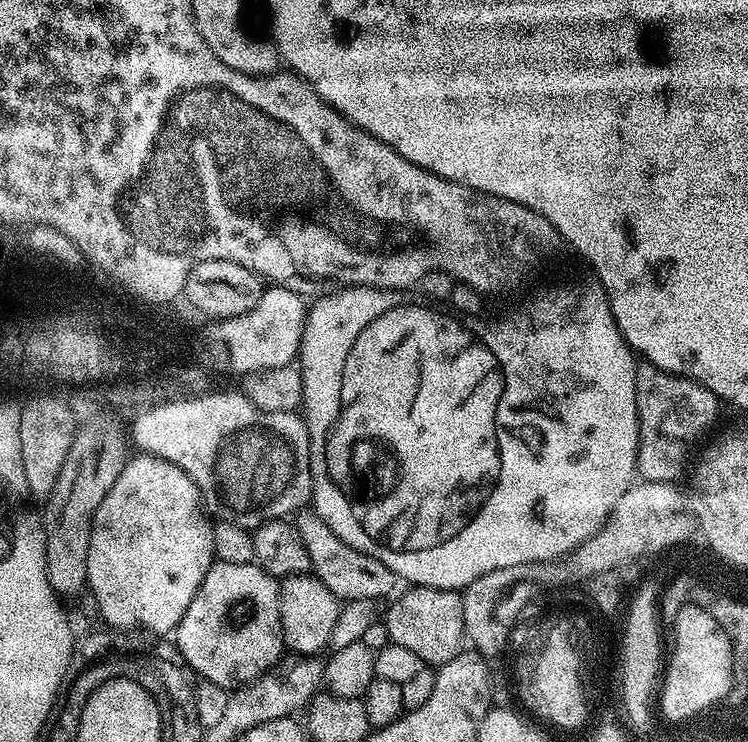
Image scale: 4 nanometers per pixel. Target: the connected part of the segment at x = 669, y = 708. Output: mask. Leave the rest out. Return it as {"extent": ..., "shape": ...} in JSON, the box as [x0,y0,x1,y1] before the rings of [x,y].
{"extent":[660,604,732,721],"shape":[[[682,604],[670,624],[672,630],[672,665],[663,673],[664,689],[660,692],[660,708],[665,721],[671,717],[684,717],[696,713],[697,708],[716,700],[728,688],[728,655],[732,641],[722,631],[706,609],[696,604]]]}

